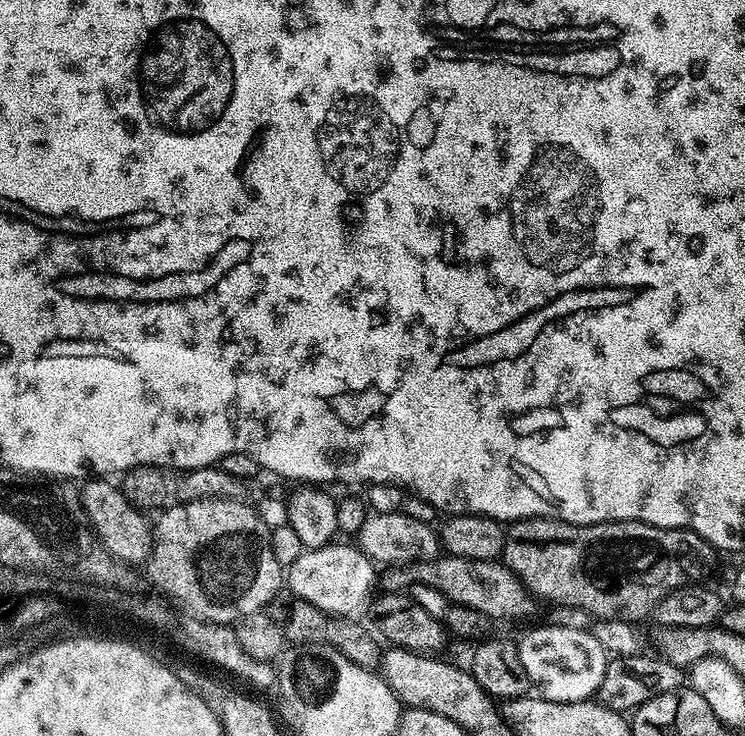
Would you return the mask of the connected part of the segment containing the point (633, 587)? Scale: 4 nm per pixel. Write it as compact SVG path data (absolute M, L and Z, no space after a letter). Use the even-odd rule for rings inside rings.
M529 518L517 520L507 529L502 560L507 564L509 570L524 583L528 591L537 598L550 600L549 602L553 605L565 604L570 607L581 607L601 620L624 620L628 624L636 624L641 622L640 620L646 619L647 616L649 619L655 613L658 602L662 602L662 598L666 598L666 594L670 594L676 588L682 588L686 584L699 584L707 581L707 576L716 568L716 556L718 557L718 552L713 548L712 543L702 539L690 528L659 528L637 520L608 520L605 524L567 524L561 520Z

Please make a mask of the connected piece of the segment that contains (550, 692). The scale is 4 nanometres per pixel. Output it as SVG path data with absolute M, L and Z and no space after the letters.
M549 622L544 626L545 628L532 628L529 632L524 632L518 639L522 666L526 666L529 681L533 685L540 684L539 695L554 702L578 702L595 697L610 659L609 653L605 652L591 631L563 629L562 626Z

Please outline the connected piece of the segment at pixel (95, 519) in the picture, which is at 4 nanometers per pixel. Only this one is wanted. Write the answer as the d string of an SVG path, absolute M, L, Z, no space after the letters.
M104 478L87 479L78 495L85 519L97 540L97 543L115 559L126 562L147 561L152 551L152 526L145 513L137 511L126 502L126 498L120 492L119 487Z

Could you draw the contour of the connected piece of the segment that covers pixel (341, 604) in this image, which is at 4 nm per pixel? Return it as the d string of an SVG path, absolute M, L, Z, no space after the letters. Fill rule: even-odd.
M333 542L321 548L309 548L298 558L298 562L287 565L286 588L297 600L305 600L329 612L331 616L359 617L359 612L369 607L378 588L377 565L359 547Z

